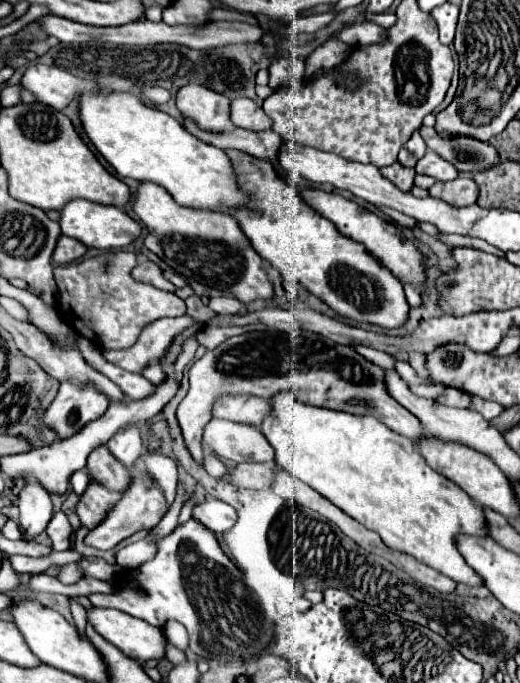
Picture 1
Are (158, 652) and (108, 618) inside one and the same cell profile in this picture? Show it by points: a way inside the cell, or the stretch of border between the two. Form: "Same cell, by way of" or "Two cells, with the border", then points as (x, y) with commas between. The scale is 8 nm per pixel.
Same cell, by way of (132, 633)

